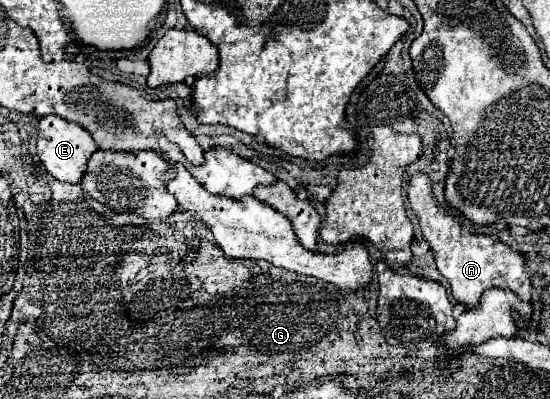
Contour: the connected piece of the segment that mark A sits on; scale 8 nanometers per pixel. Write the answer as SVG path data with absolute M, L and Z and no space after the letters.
M414 175L408 185L408 201L414 211L414 215L420 221L420 229L424 239L430 245L430 251L434 255L438 271L450 281L452 297L466 305L468 309L476 309L480 303L480 295L484 289L500 287L510 289L516 293L522 301L532 303L532 283L524 269L524 257L510 247L506 247L502 241L496 241L488 235L472 233L468 227L458 225L454 217L450 217L444 209L440 209L432 197L430 181L426 175Z

